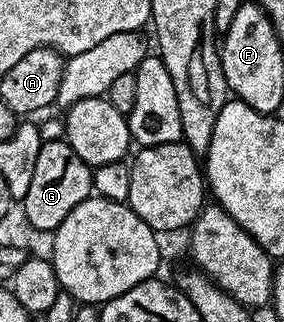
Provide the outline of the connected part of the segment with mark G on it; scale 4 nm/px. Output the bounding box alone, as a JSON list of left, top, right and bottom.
[21,138,92,231]

